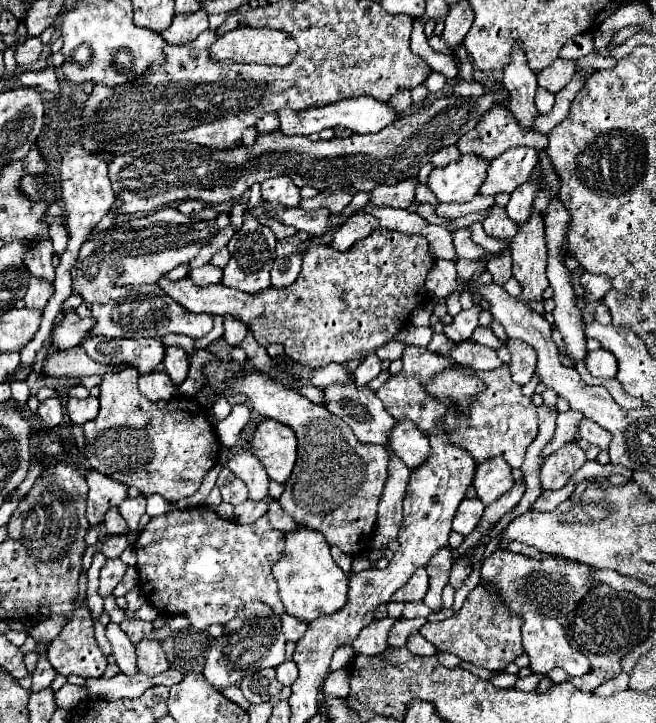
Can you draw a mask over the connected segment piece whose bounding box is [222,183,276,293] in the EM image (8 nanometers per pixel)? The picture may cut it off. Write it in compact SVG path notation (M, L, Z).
M255 183L250 187L248 211L244 213L244 223L228 243L230 261L224 267L224 275L222 275L222 285L234 287L234 289L240 289L240 291L246 291L246 293L258 293L258 291L264 291L264 289L270 287L270 269L272 269L272 259L276 257L276 251L274 251L276 237L252 213L252 209L261 201L261 184Z

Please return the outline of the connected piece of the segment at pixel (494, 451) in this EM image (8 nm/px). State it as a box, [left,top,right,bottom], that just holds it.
[376,345,538,469]

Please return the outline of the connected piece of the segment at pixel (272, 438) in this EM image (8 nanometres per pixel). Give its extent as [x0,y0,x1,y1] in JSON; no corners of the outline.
[252,419,296,483]

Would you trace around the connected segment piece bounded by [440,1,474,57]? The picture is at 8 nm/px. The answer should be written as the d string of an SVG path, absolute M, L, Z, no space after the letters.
M460 1L450 7L450 13L444 21L444 31L440 35L446 41L450 55L456 57L458 47L464 43L464 37L472 27L472 21L474 21L474 11L466 1Z

